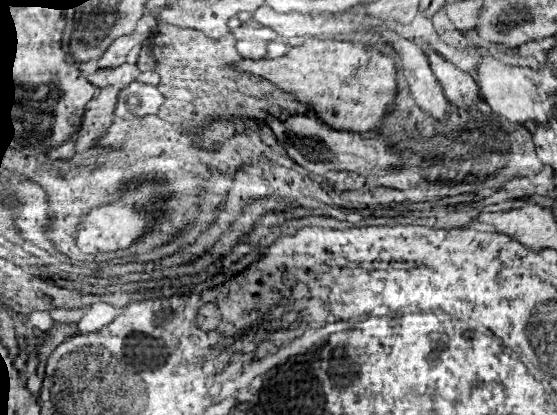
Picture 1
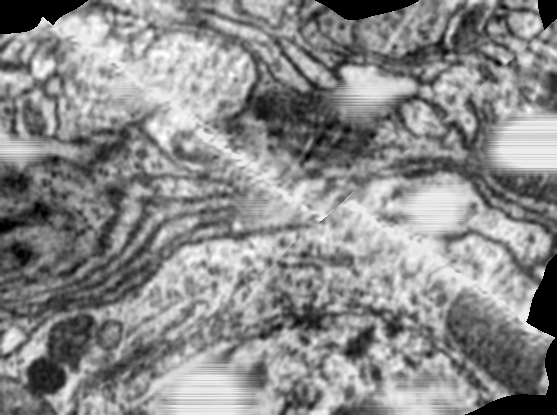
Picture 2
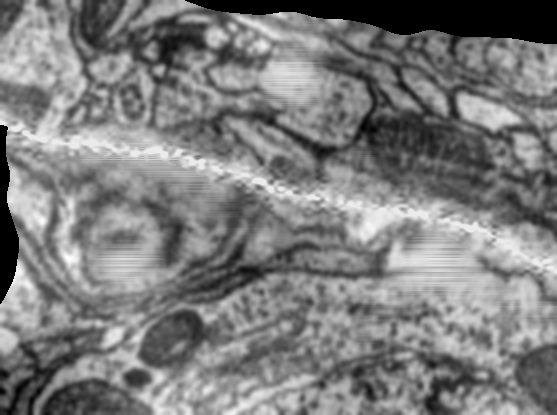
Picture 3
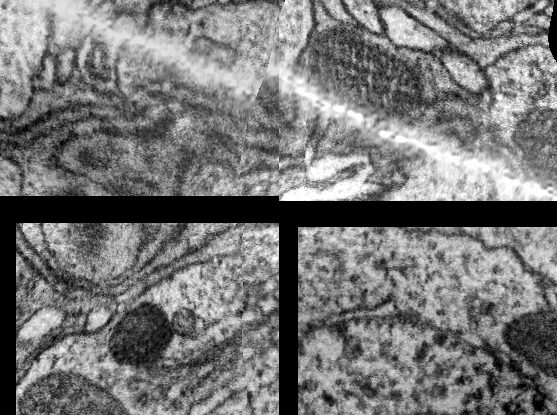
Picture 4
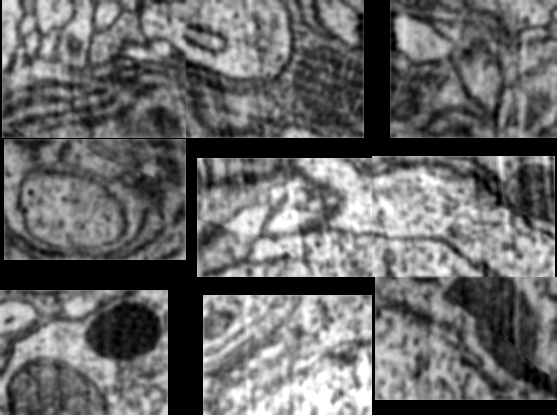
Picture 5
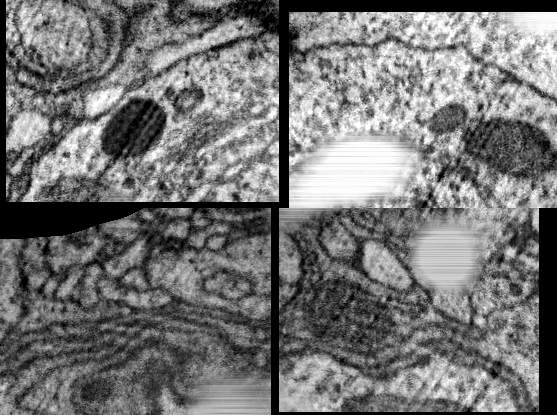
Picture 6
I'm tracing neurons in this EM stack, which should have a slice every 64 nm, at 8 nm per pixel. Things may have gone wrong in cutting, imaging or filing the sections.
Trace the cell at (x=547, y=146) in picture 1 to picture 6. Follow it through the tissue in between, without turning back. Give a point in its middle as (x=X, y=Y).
(x=449, y=297)

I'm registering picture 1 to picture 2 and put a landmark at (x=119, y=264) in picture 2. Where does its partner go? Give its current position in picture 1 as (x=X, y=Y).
(x=214, y=240)

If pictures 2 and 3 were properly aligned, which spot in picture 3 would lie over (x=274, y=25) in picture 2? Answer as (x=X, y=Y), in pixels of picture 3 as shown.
(x=399, y=60)

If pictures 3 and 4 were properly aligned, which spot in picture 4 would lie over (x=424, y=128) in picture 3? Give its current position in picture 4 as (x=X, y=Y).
(x=366, y=54)

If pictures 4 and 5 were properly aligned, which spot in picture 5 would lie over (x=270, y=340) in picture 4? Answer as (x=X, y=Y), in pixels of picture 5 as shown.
(x=282, y=373)

